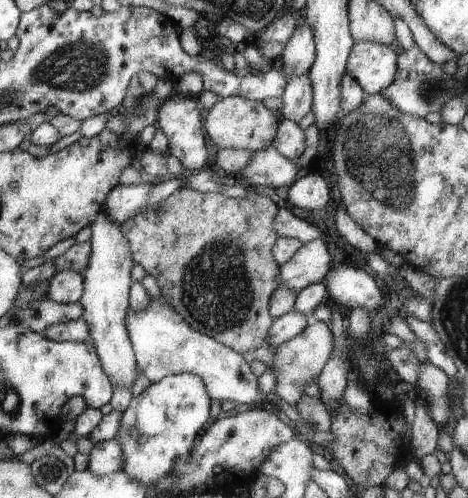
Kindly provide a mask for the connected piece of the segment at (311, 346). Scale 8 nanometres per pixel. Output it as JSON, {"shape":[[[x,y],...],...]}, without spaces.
{"shape":[[[316,321],[310,323],[308,328],[304,329],[298,336],[283,342],[276,348],[276,358],[270,366],[276,379],[273,392],[278,394],[280,398],[284,398],[289,404],[297,405],[298,402],[292,402],[292,400],[298,400],[302,396],[304,388],[308,388],[308,384],[311,386],[314,384],[314,380],[320,376],[322,368],[325,368],[326,362],[330,360],[332,332],[325,322]]]}

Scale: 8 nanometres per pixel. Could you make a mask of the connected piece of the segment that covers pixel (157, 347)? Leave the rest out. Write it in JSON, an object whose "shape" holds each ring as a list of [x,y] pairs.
{"shape":[[[152,297],[146,308],[130,309],[126,318],[129,338],[133,343],[138,368],[151,383],[170,375],[190,373],[202,378],[215,401],[222,403],[230,400],[236,404],[262,402],[266,395],[262,394],[259,378],[252,374],[242,354],[194,329],[176,309],[159,299]]]}

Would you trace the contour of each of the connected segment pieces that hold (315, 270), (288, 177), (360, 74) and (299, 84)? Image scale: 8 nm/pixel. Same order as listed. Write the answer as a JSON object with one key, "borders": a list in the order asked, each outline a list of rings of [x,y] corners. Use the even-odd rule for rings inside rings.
{"borders":[[[[322,239],[303,244],[288,262],[280,265],[279,284],[300,292],[308,285],[322,283],[329,274],[332,258]]],[[[271,146],[252,153],[250,162],[239,172],[237,178],[248,188],[272,186],[280,188],[293,184],[298,174],[294,160],[285,157]]],[[[356,41],[348,58],[347,72],[359,82],[366,94],[381,93],[397,76],[400,51],[377,42]]],[[[308,75],[288,77],[277,112],[284,119],[299,123],[311,111],[313,88]]]]}

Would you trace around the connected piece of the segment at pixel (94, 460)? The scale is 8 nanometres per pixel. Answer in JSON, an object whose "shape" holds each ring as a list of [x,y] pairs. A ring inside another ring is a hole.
{"shape":[[[116,439],[94,444],[89,452],[88,471],[102,476],[116,472],[124,465],[124,448]]]}

